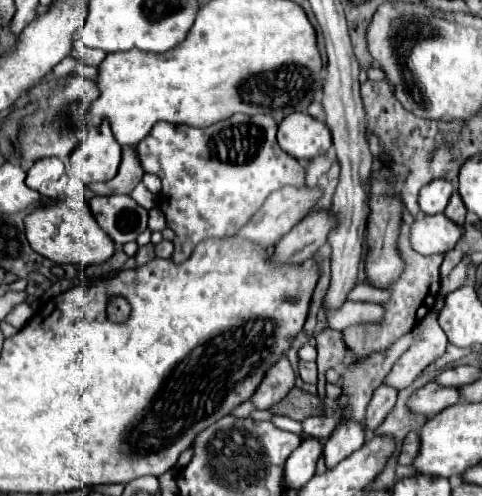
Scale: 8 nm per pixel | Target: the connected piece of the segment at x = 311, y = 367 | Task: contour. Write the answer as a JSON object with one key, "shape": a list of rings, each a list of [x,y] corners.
{"shape":[[[300,360],[298,364],[298,374],[304,382],[308,384],[316,384],[318,382],[318,372],[316,372],[316,362],[304,362]]]}

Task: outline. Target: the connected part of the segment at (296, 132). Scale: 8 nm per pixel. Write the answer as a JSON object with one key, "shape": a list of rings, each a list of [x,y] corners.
{"shape":[[[304,112],[286,116],[278,126],[278,144],[296,160],[312,160],[332,146],[330,130],[324,122]]]}

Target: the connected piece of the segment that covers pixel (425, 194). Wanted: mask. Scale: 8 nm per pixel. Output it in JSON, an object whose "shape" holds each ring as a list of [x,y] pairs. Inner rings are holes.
{"shape":[[[434,180],[420,190],[420,208],[424,214],[444,212],[452,194],[452,184],[448,180]]]}

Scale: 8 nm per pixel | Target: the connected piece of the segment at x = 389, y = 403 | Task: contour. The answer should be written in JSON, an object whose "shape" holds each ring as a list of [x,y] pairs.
{"shape":[[[380,386],[374,390],[374,396],[366,408],[364,418],[364,430],[368,436],[372,436],[374,430],[384,422],[394,404],[396,404],[396,390],[388,390],[388,386]]]}

